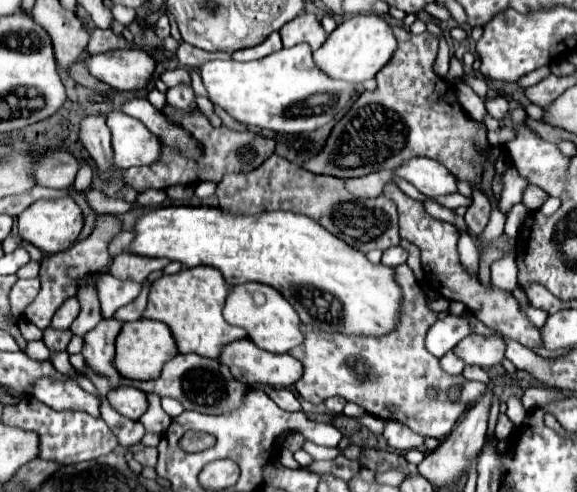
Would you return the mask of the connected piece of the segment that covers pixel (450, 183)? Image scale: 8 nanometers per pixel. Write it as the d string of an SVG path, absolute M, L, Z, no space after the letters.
M427 157L409 159L405 165L397 167L393 175L407 179L425 197L431 197L431 199L457 193L457 177L449 173L441 163Z

